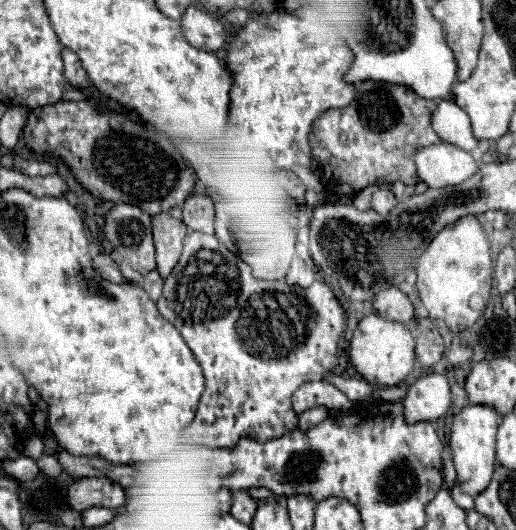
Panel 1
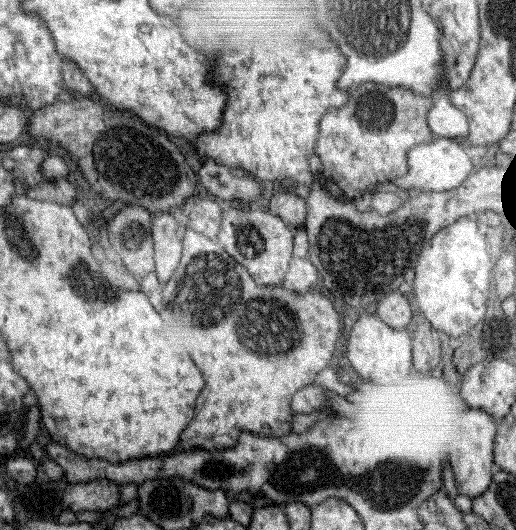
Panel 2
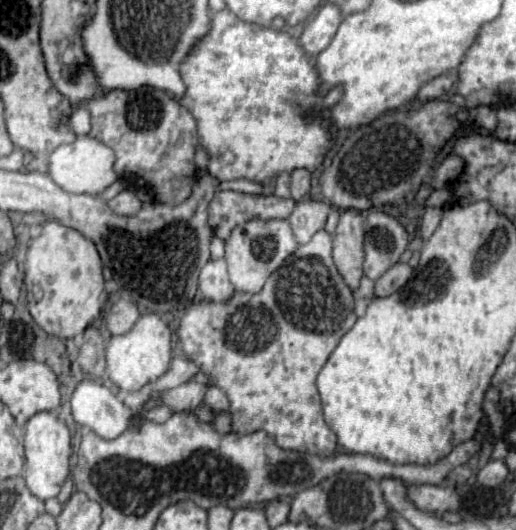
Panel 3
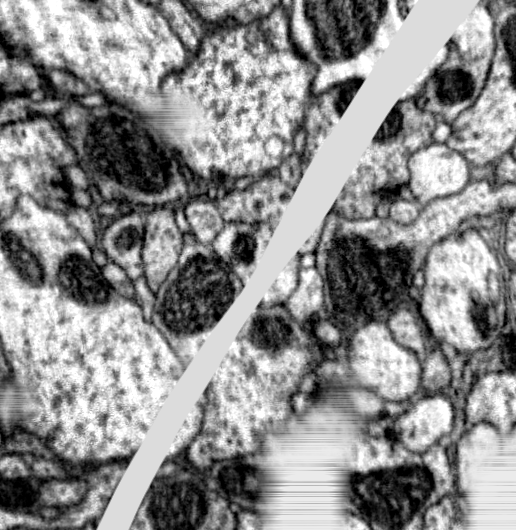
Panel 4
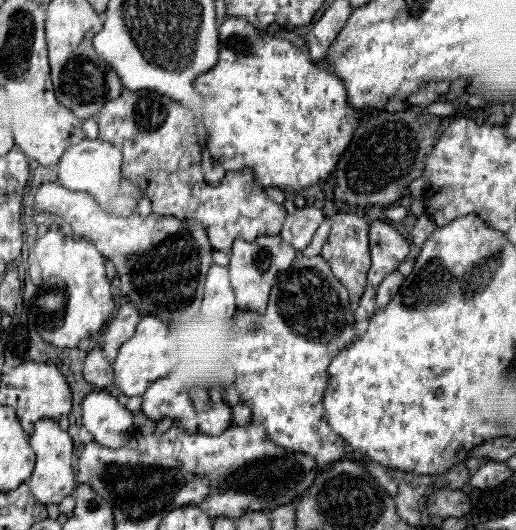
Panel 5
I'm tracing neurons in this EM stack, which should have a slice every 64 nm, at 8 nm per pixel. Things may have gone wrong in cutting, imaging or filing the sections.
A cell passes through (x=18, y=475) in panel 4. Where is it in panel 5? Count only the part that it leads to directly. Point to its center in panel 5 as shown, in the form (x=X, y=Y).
(x=489, y=476)

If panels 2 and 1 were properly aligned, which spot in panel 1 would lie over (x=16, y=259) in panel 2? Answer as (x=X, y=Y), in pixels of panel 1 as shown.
(x=16, y=259)

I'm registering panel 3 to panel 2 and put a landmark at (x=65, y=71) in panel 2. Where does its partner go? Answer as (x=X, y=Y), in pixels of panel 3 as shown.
(x=450, y=71)

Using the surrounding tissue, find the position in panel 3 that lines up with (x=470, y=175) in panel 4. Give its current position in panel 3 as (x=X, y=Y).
(x=52, y=171)

